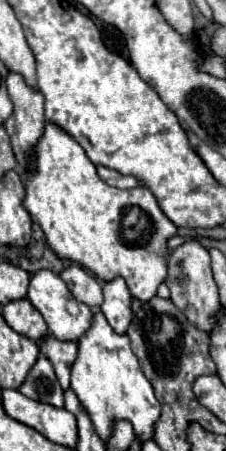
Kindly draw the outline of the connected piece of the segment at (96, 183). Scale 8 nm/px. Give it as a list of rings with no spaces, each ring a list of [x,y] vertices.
[[[50,121],[46,123],[40,141],[32,147],[30,153],[32,157],[28,161],[28,169],[22,173],[26,189],[24,207],[34,219],[38,219],[52,251],[62,259],[70,259],[90,269],[104,281],[124,277],[130,293],[136,299],[140,301],[152,299],[156,295],[158,285],[166,279],[166,263],[168,263],[166,241],[176,233],[176,225],[162,213],[152,191],[148,187],[136,187],[126,191],[104,183],[98,177],[94,163],[86,157],[80,143],[62,127]]]

